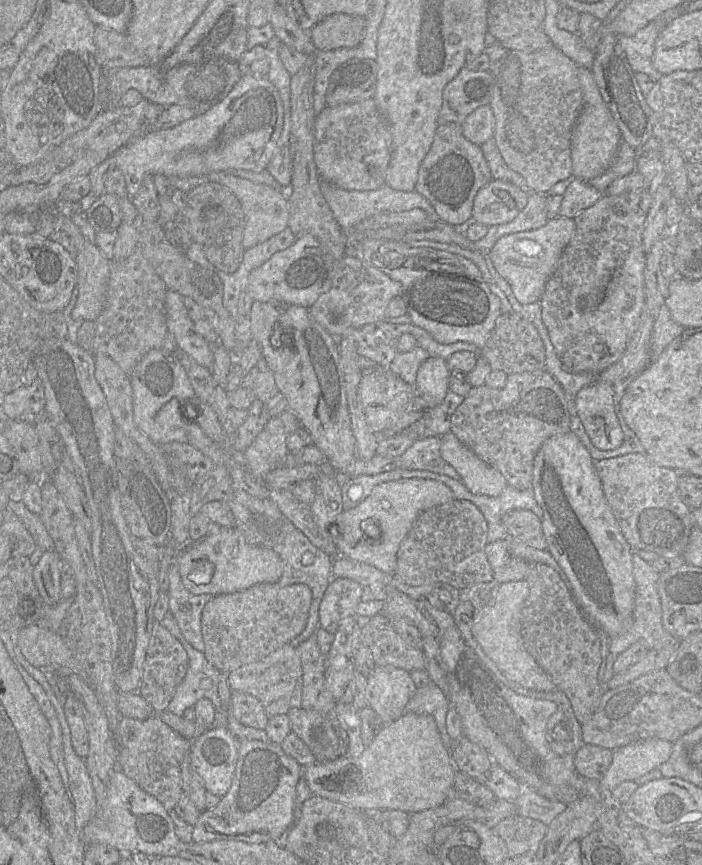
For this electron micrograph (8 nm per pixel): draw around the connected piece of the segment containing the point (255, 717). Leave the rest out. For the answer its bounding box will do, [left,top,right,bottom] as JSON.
[230,691,268,730]

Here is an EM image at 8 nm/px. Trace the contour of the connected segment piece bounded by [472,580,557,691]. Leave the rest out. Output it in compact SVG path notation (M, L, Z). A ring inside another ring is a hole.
M525 580L493 588L486 596L483 608L474 616L472 634L508 680L535 691L552 691L556 686L526 650L520 633L521 611L528 594L529 585Z

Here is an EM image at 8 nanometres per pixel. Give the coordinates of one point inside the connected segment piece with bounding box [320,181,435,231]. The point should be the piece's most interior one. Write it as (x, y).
(349, 207)

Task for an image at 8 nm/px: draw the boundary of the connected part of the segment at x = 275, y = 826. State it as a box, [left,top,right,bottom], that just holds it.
[192,739,302,843]

